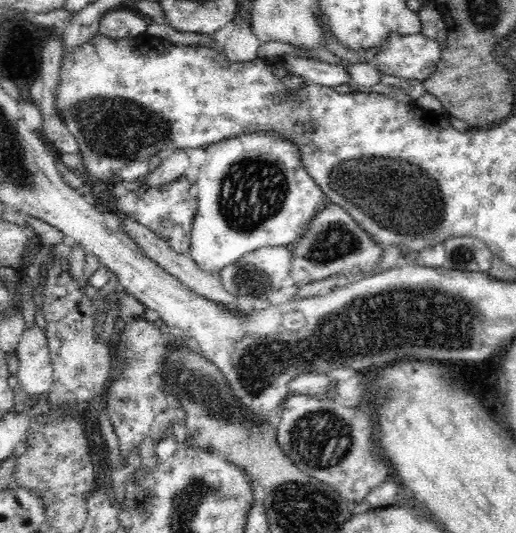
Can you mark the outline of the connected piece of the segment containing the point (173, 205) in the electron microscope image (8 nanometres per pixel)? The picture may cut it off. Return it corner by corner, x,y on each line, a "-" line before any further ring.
184,176
178,180
166,182
162,186
152,186
150,188
143,183
138,190
127,192
122,197
114,197
114,210
121,216
128,215
139,224
146,226
151,232
154,232
160,238
180,254
186,254
191,246
191,229
196,209
197,197
190,195
191,183

